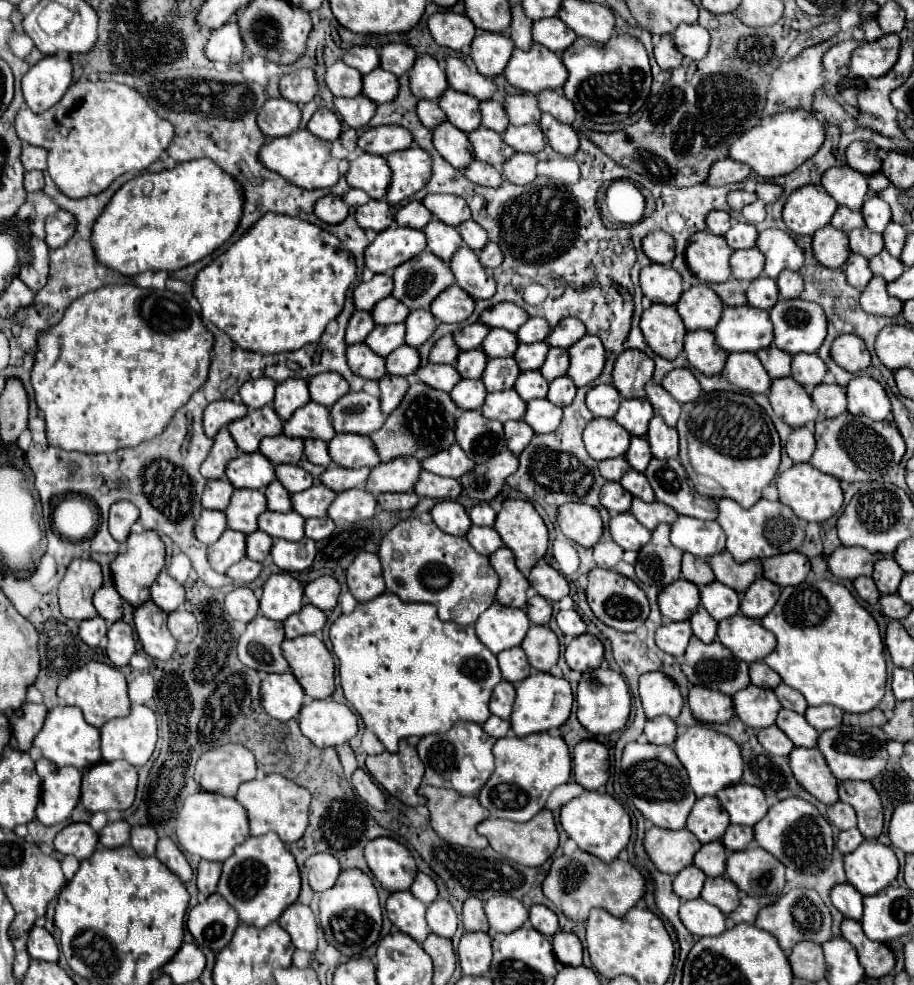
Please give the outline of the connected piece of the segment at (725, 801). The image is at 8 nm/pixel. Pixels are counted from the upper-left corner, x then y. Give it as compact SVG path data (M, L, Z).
M746 783L730 785L716 795L722 807L728 811L730 821L738 825L756 825L768 811L764 791Z

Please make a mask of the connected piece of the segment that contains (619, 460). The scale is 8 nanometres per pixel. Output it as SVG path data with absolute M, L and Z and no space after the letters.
M616 457L616 459L606 459L604 463L600 463L600 473L606 481L620 481L624 477L624 473L628 471L628 463L624 457Z

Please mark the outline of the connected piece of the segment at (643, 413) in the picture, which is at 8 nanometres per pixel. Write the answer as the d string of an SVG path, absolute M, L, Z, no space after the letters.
M624 399L614 419L630 435L646 435L652 417L654 417L654 409L648 399Z

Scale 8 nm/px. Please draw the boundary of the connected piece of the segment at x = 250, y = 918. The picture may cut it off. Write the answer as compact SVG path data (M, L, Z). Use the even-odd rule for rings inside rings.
M276 833L264 837L250 837L234 849L234 855L224 861L224 871L218 883L218 893L234 905L238 919L246 925L266 927L298 899L300 895L300 871Z

